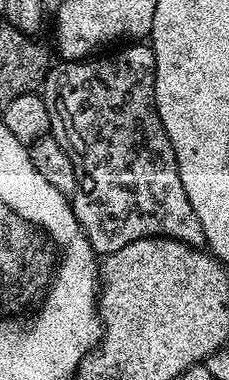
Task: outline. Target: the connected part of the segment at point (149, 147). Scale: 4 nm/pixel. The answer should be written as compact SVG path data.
M143 41L124 47L127 48L124 51L117 52L116 55L103 53L98 57L82 61L56 62L47 72L47 76L43 78L41 94L45 105L49 109L51 135L61 145L61 149L65 149L65 153L69 153L69 157L75 166L77 186L71 199L71 207L75 210L75 216L89 241L89 245L95 250L96 256L99 257L112 255L117 249L125 249L125 245L142 239L176 239L182 243L188 243L191 247L202 248L205 240L201 229L201 221L197 221L197 213L193 213L193 205L189 205L189 197L185 197L185 185L181 185L181 173L177 165L177 157L173 153L171 138L165 133L165 125L161 121L159 110L155 104L155 50Z

